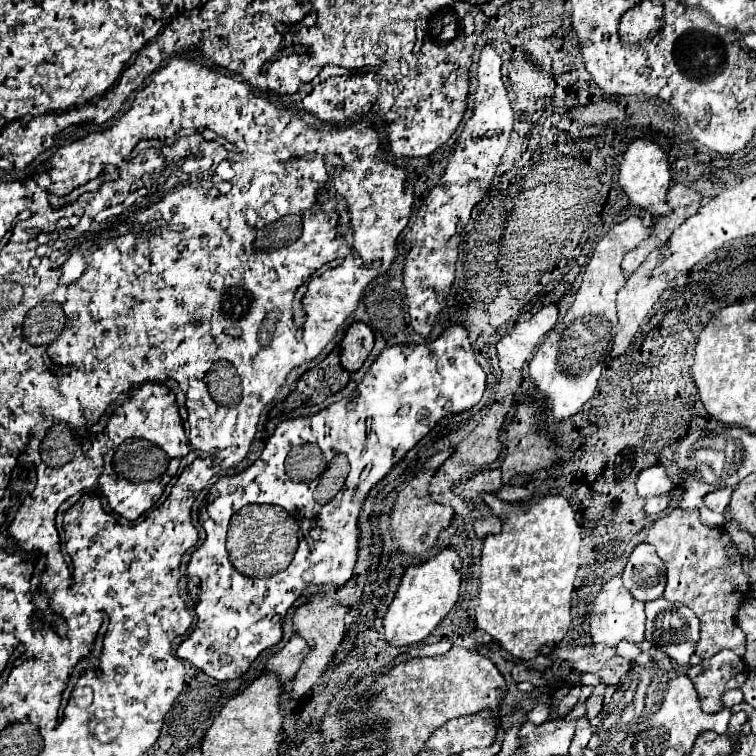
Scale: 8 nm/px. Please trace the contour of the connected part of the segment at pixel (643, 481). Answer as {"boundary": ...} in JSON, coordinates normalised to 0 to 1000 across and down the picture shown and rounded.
{"boundary":[[[864,616],[864,619],[853,619],[845,632],[843,632],[843,651],[851,659],[861,659],[861,656],[874,656],[890,648],[890,638],[882,630],[882,624],[877,622],[877,616]]]}

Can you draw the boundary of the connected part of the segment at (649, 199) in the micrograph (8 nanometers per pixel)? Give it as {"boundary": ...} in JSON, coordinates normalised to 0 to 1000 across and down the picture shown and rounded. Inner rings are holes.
{"boundary":[[[848,183],[832,193],[832,198],[827,201],[824,214],[821,214],[819,243],[821,243],[824,254],[832,259],[837,272],[858,278],[864,286],[885,283],[888,275],[882,270],[882,251],[888,246],[888,217],[882,212],[882,204],[874,198],[874,193],[869,188]]]}

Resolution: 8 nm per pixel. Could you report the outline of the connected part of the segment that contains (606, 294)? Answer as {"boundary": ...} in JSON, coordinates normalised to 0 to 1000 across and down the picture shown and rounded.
{"boundary":[[[835,286],[829,288],[827,294],[816,296],[806,310],[800,310],[790,323],[787,323],[787,333],[784,333],[784,341],[782,347],[776,349],[776,357],[774,357],[774,365],[771,365],[771,376],[766,381],[766,386],[761,389],[758,399],[751,409],[749,417],[739,429],[742,429],[742,437],[754,429],[754,425],[769,422],[776,417],[799,417],[806,421],[806,426],[811,426],[813,421],[813,430],[816,430],[816,405],[813,405],[813,394],[816,394],[816,386],[821,384],[821,378],[827,378],[827,365],[824,365],[824,357],[821,357],[821,344],[824,339],[837,331],[848,317],[853,317],[858,310],[864,307],[864,296],[851,296],[851,288],[845,286]]]}

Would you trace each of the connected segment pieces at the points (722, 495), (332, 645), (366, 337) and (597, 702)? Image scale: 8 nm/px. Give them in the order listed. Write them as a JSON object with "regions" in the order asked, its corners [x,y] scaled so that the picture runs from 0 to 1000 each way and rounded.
{"regions":[[[[951,646],[951,648],[943,648],[933,656],[933,669],[940,672],[943,677],[956,677],[962,669],[964,669],[964,659],[970,653],[972,646]]],[[[430,788],[430,791],[414,791],[411,796],[403,796],[401,802],[396,802],[396,807],[390,810],[390,836],[398,839],[409,854],[411,854],[411,862],[409,868],[403,870],[398,886],[393,889],[390,899],[388,899],[388,921],[396,923],[401,921],[403,915],[409,915],[417,902],[422,899],[422,894],[433,886],[433,881],[438,878],[443,862],[451,857],[454,847],[456,847],[456,815],[459,815],[462,804],[454,802],[454,799],[446,799],[440,791]]],[[[470,426],[462,431],[454,452],[451,452],[451,479],[459,492],[472,492],[485,471],[491,468],[496,455],[496,444],[491,434],[480,426]]],[[[792,905],[792,907],[787,907],[787,913],[784,913],[784,918],[779,921],[779,926],[776,926],[776,950],[782,952],[782,950],[787,950],[792,942],[795,942],[795,937],[798,937],[798,921],[800,921],[800,905]]]]}

